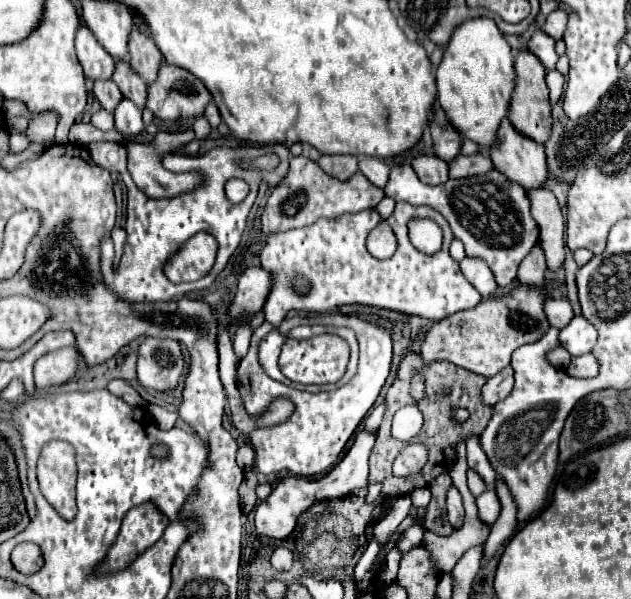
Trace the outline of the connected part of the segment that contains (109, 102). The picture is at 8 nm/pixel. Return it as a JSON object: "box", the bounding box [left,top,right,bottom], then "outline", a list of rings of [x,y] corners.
{"box":[93,80,123,112],"outline":[[[95,80],[95,88],[93,88],[95,98],[99,100],[99,104],[107,110],[113,112],[119,104],[119,100],[123,98],[117,84],[113,80]]]}

